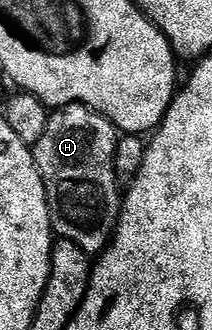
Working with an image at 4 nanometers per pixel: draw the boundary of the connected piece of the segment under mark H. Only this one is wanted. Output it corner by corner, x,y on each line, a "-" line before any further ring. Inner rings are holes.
68,104
64,108
51,111
50,117
48,118
48,127
44,129
44,138
40,138
40,142
32,145
34,161
40,170
40,178
46,184
46,197
50,203
50,224
54,227
55,237
76,242
76,246
80,246
80,250
91,254
101,254
109,248
110,242
114,238
114,229
117,228
118,220
122,216
124,188
118,185
120,183
120,177
116,170
116,146
118,145
119,139
120,133
111,120
107,120
105,116
102,116
99,112
94,112
84,104

